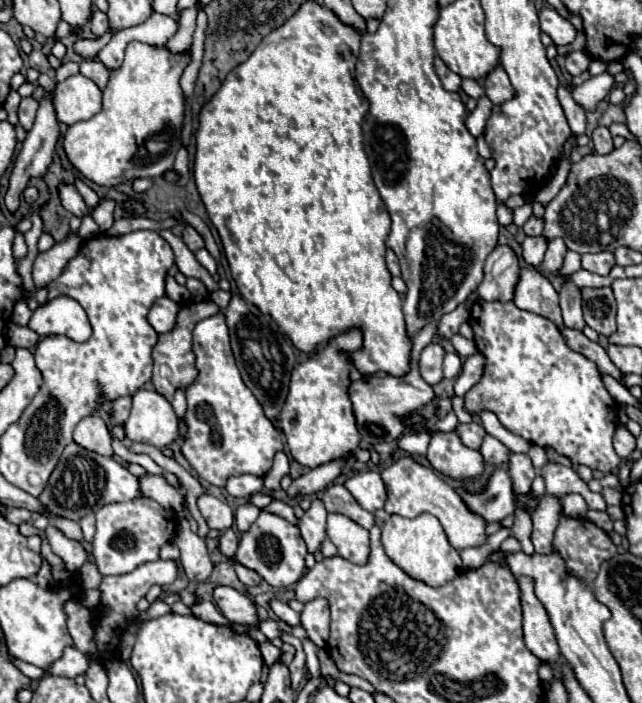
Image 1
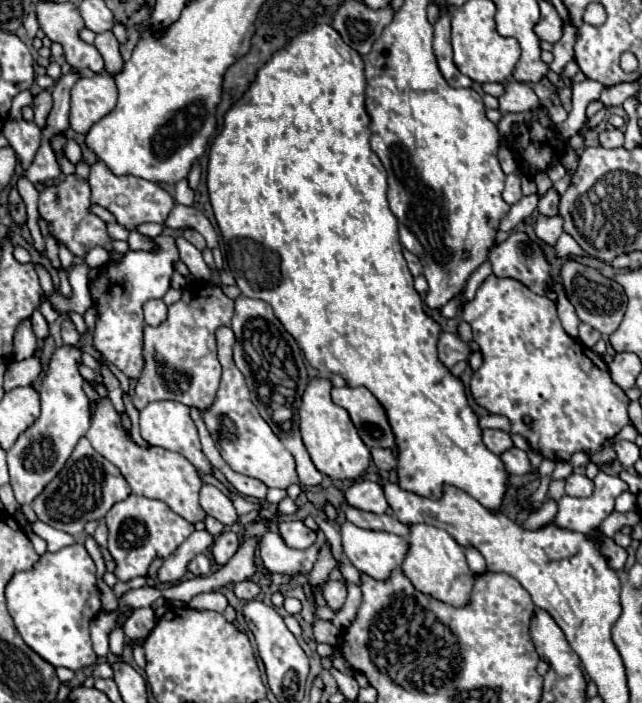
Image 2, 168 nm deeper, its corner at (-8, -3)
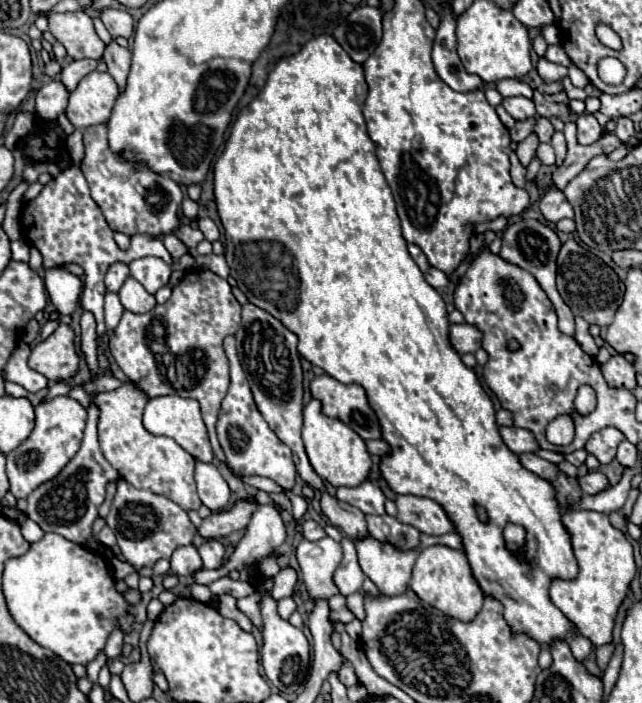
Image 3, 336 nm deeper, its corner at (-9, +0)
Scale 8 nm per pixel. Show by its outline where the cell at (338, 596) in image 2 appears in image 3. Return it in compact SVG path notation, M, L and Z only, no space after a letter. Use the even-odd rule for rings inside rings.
M345 536L341 540L341 548L343 548L343 560L341 560L341 564L337 566L337 570L333 574L333 582L335 582L335 586L339 588L339 592L343 596L349 596L349 594L361 590L365 574L357 564L357 552L355 552L353 540L349 540Z

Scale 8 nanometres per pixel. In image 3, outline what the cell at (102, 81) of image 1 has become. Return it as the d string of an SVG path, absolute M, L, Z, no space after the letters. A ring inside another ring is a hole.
M79 10L79 12L65 12L65 14L49 14L49 32L59 40L67 54L73 60L81 58L93 58L101 60L105 44L93 30L91 18Z

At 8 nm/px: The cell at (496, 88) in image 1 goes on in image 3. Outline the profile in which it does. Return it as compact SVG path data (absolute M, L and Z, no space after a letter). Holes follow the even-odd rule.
M513 96L503 100L503 108L515 118L515 120L527 120L535 114L535 102L525 96Z

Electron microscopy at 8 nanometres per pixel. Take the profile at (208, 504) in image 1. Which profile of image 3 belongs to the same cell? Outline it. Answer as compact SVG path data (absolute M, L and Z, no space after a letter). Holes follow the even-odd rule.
M197 462L195 482L197 482L197 492L199 492L201 502L211 512L225 510L225 506L229 504L229 486L213 464Z

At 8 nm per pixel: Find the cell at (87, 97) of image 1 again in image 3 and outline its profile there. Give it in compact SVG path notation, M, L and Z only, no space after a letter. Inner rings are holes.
M91 72L77 84L73 94L69 96L65 114L77 130L105 124L111 116L117 96L117 82L107 72Z

